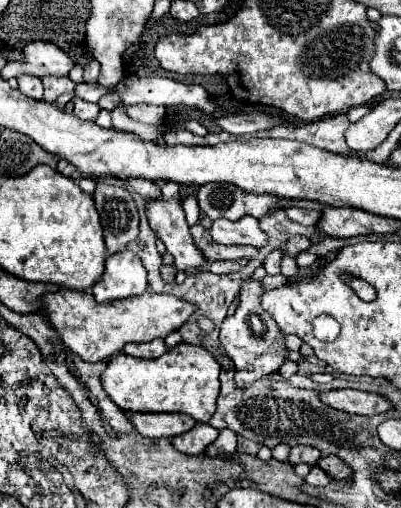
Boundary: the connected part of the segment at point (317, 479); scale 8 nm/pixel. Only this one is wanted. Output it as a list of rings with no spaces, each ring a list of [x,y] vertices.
[[[315,465],[315,467],[311,467],[311,471],[309,471],[309,475],[305,477],[305,483],[309,483],[309,485],[327,485],[331,479]]]

